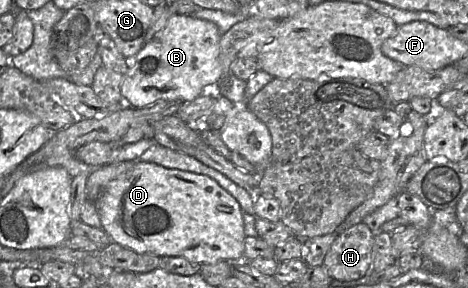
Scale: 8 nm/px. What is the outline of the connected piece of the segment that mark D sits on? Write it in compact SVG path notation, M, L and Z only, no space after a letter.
M137 160L129 171L107 185L97 200L97 210L102 228L112 241L138 253L179 256L198 264L245 258L243 210L232 194L207 175Z

